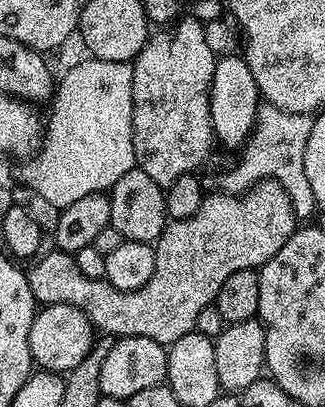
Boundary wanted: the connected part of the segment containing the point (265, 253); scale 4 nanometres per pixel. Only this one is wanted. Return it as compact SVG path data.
M267 179L251 187L244 194L224 194L220 192L206 193L203 204L199 204L199 212L195 216L178 218L170 221L155 243L155 272L151 272L151 280L138 290L120 290L115 288L104 278L83 276L79 272L76 257L66 254L63 250L50 249L51 252L42 253L28 267L27 277L33 298L41 306L51 304L71 304L79 308L89 318L94 331L114 339L130 338L131 336L147 336L147 340L160 342L168 347L179 336L196 331L197 317L203 308L216 303L219 288L223 288L223 280L231 276L231 272L240 270L257 270L298 229L299 219L293 213L292 202L283 186L274 179Z

